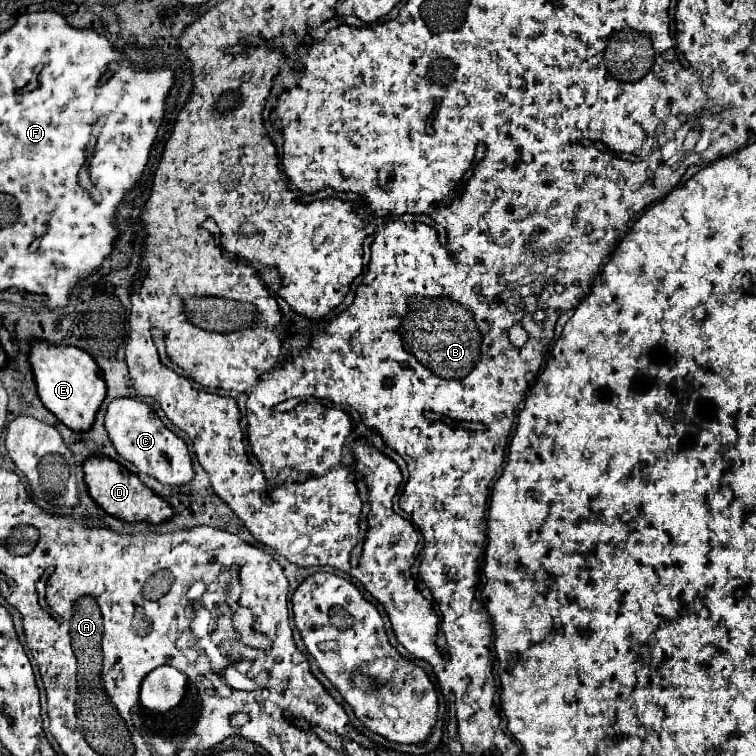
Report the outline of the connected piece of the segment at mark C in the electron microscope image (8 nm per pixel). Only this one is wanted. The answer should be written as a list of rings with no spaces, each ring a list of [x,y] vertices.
[[[134,398],[112,400],[112,404],[106,410],[104,426],[116,452],[124,460],[132,462],[140,472],[170,486],[180,486],[192,480],[194,470],[184,440],[178,438],[174,432],[170,432],[146,402]]]

